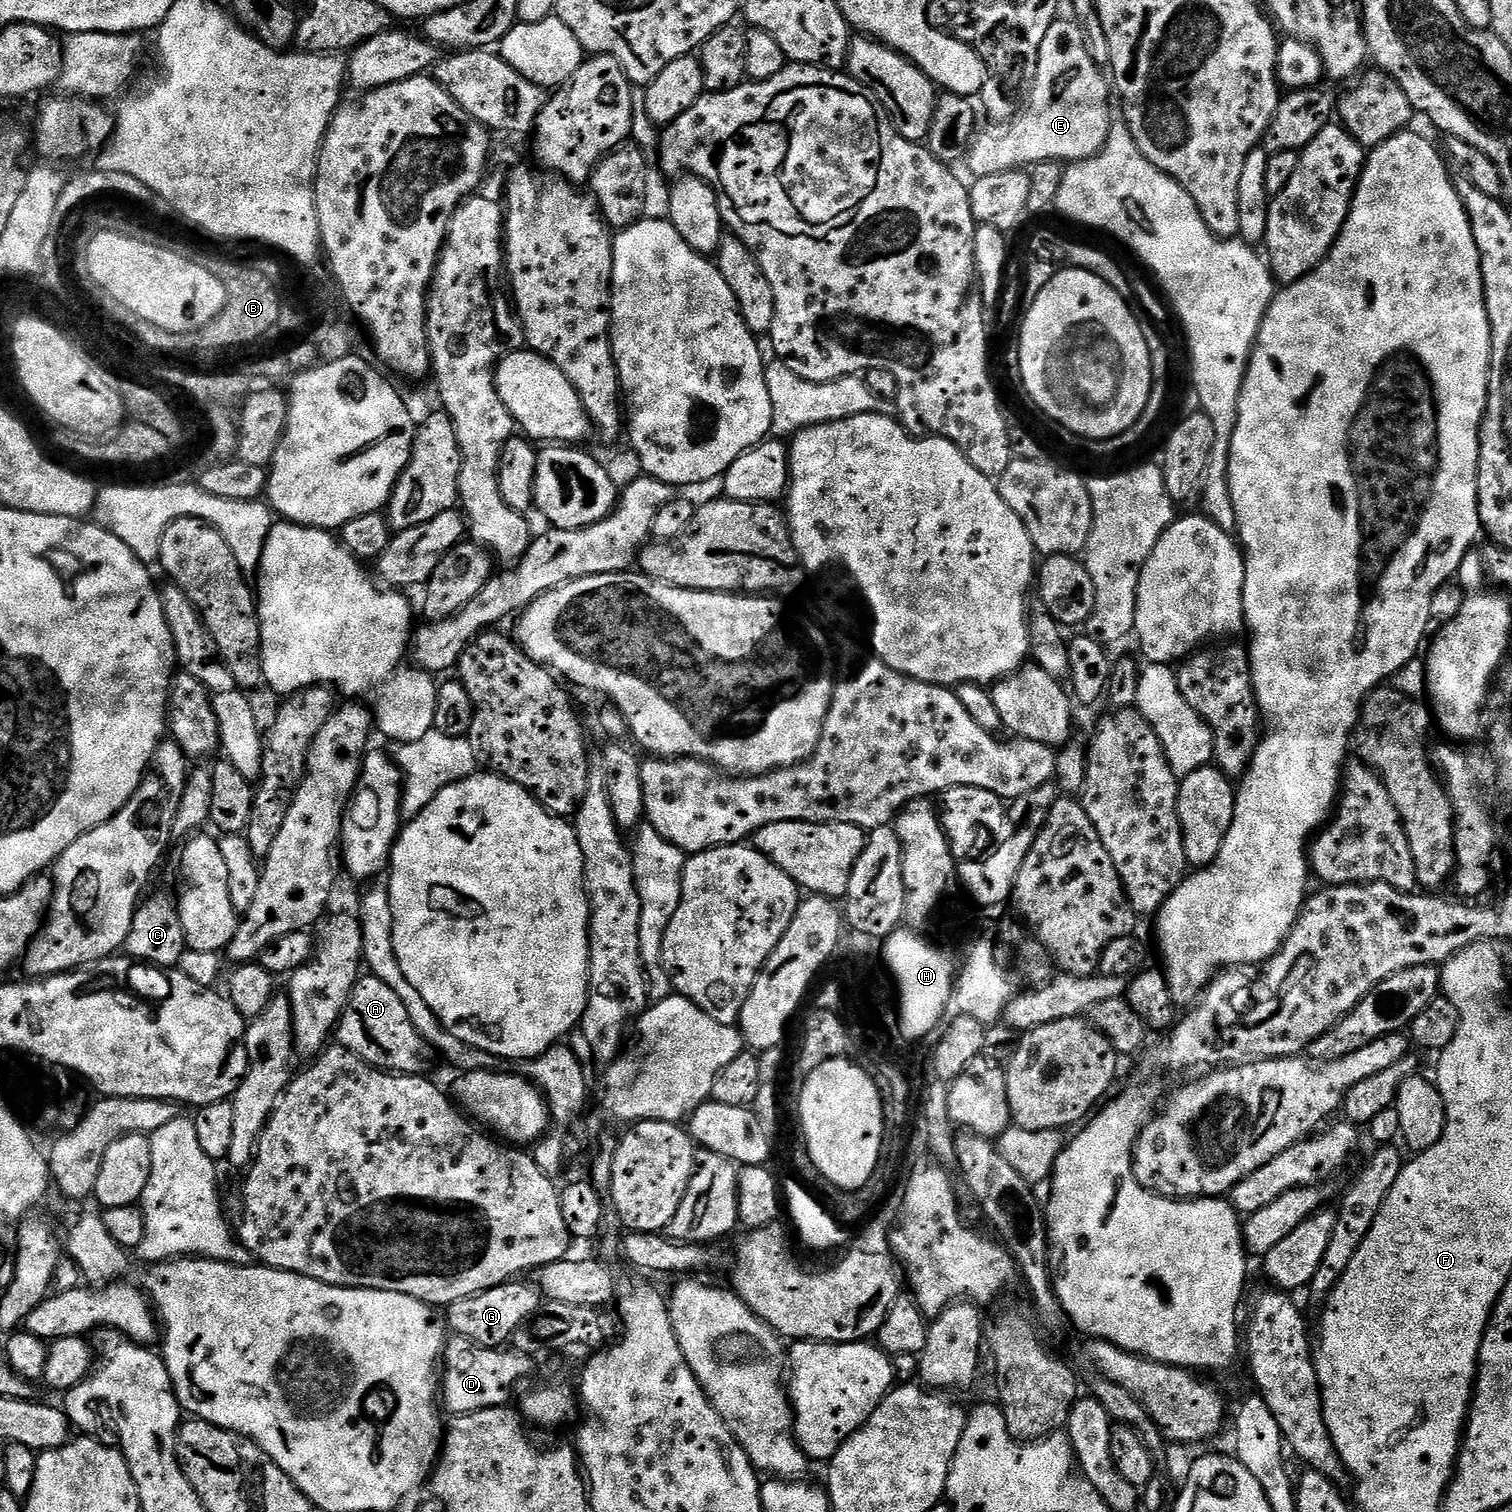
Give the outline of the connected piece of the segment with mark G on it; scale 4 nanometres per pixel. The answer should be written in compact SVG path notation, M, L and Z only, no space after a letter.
M496 1282L484 1292L474 1294L470 1298L458 1298L458 1302L447 1305L446 1328L449 1333L461 1336L467 1340L473 1340L483 1348L504 1348L507 1340L523 1326L527 1325L541 1311L542 1297L531 1283L520 1284L521 1282Z

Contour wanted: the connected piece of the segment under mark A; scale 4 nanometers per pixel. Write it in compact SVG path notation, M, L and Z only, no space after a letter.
M371 974L361 975L352 987L350 998L334 1029L334 1036L343 1047L360 1056L373 1068L395 1072L402 1076L419 1076L431 1073L434 1049L414 1028L406 1007L398 995L385 982Z

